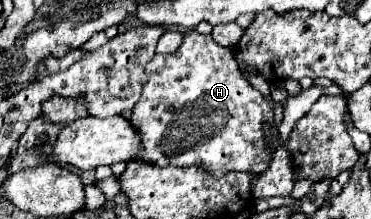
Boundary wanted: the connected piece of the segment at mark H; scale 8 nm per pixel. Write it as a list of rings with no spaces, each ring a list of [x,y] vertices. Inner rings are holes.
[[[195,30],[185,32],[183,44],[177,52],[163,56],[157,54],[147,66],[149,82],[143,88],[143,96],[139,104],[133,108],[131,126],[141,132],[143,152],[135,160],[147,160],[159,168],[165,166],[197,166],[219,178],[227,172],[265,172],[271,164],[277,146],[281,144],[279,132],[271,132],[273,140],[265,140],[263,124],[275,124],[273,106],[265,100],[265,96],[255,90],[239,72],[237,60],[231,48],[219,46],[213,36],[203,36]]]

